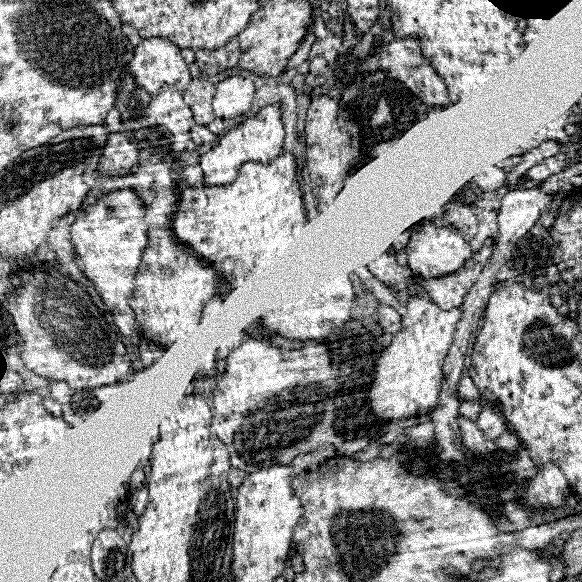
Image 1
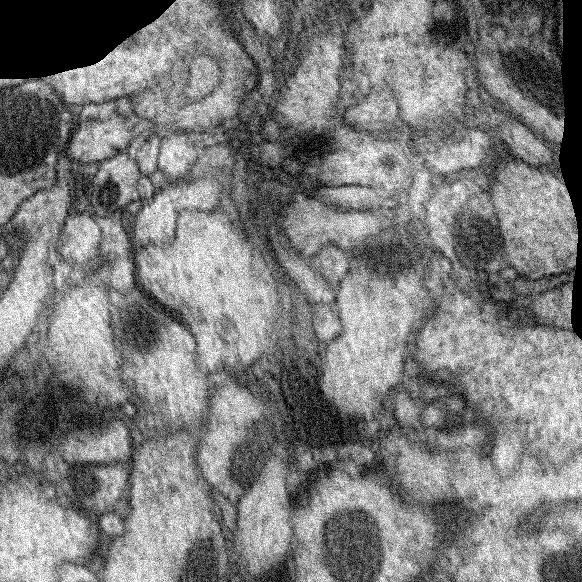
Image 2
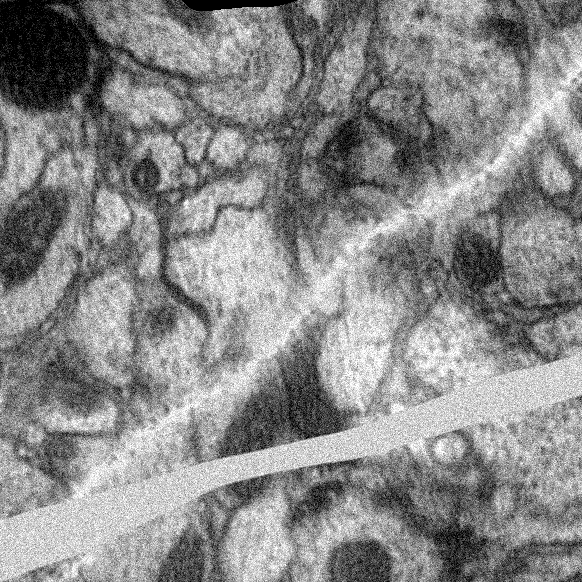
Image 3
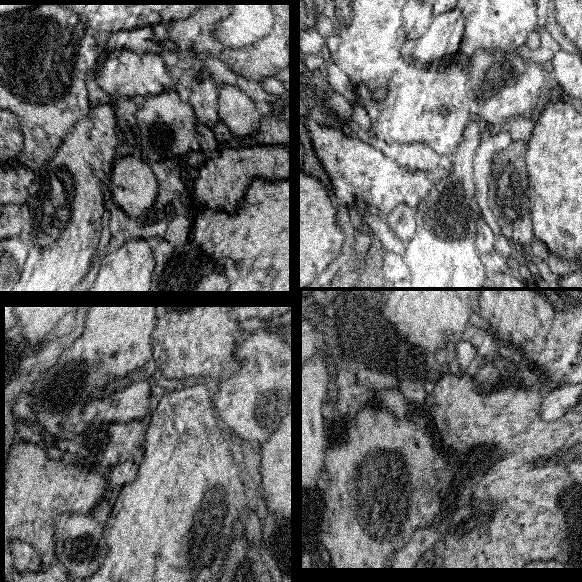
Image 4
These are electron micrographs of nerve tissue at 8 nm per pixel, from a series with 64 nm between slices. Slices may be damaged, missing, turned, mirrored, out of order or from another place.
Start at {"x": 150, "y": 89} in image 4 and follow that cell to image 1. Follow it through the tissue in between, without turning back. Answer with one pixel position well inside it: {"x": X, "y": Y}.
{"x": 156, "y": 62}

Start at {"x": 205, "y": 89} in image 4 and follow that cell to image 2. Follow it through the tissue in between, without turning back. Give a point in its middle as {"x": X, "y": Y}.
{"x": 145, "y": 148}

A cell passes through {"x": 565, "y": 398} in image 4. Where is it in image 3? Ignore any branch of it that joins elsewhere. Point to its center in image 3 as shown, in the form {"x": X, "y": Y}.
{"x": 502, "y": 504}

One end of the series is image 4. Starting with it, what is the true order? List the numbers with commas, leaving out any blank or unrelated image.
4, 2, 3, 1

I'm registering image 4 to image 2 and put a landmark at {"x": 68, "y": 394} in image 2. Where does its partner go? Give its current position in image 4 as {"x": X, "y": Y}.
{"x": 100, "y": 358}

